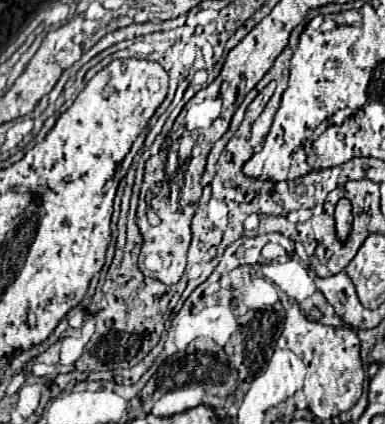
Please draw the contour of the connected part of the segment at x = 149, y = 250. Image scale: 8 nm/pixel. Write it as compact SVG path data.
M143 190L143 198L139 202L137 208L137 226L139 232L143 236L143 246L141 246L141 254L139 254L139 270L149 276L149 278L157 278L163 284L177 284L185 264L187 264L187 250L189 250L189 242L191 242L191 218L197 210L197 202L191 204L153 204L149 200L145 200L145 190Z

